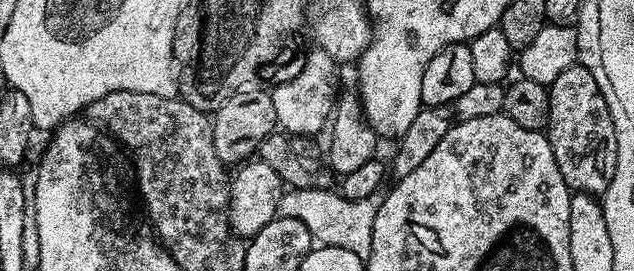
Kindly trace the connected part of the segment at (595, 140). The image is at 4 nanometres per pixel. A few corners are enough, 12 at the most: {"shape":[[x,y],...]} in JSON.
{"shape":[[586,67],[548,90],[544,134],[571,192],[605,195],[618,142]]}

